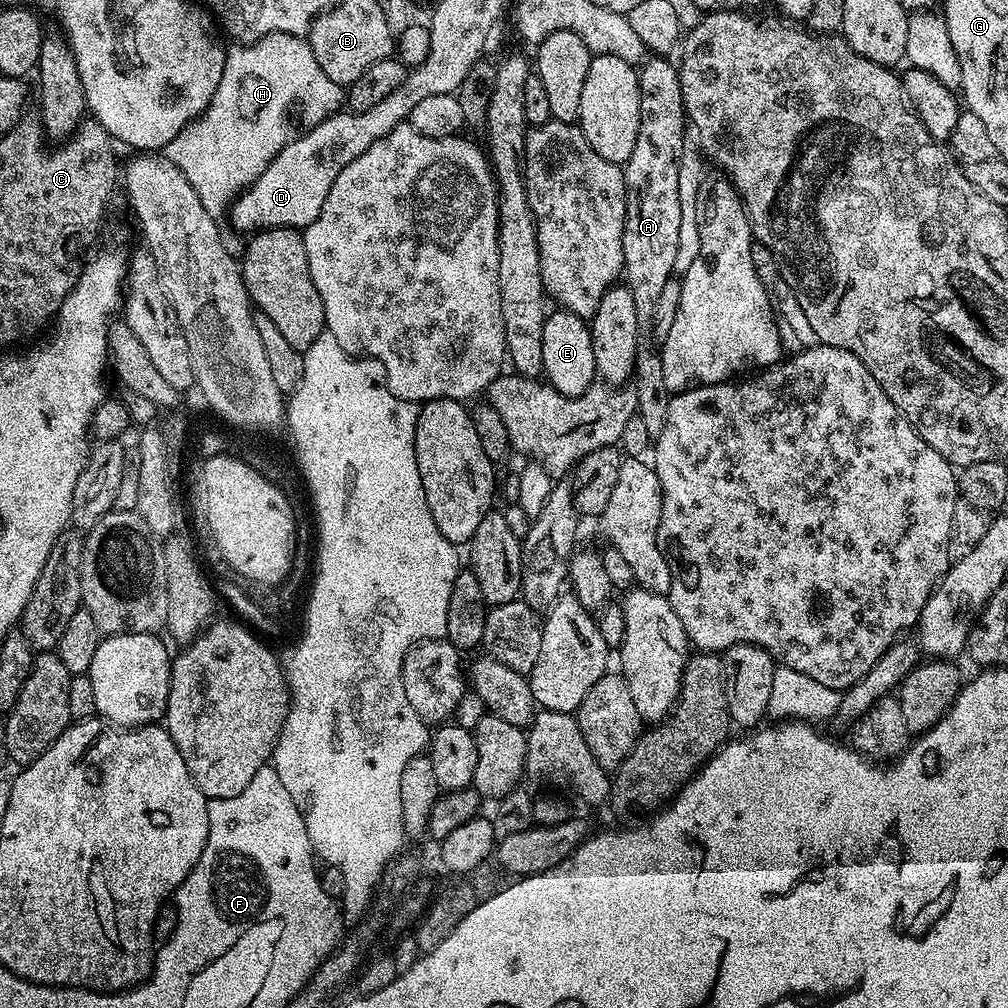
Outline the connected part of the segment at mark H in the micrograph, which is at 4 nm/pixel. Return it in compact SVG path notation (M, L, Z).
M275 32L255 40L253 44L232 47L227 49L224 57L222 82L218 82L218 90L214 90L214 98L210 98L206 110L189 122L162 150L164 159L178 166L186 176L186 182L194 186L194 194L198 194L198 198L202 198L202 206L206 206L206 214L217 218L223 217L232 201L252 183L252 168L263 169L293 139L292 120L288 115L295 104L308 126L322 122L332 113L341 111L346 104L345 89L322 74L322 66L318 66L318 58L314 58L314 50L310 50L305 37Z

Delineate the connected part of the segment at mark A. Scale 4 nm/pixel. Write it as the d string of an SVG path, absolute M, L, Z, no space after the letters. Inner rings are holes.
M649 55L639 65L638 75L642 102L638 122L638 142L634 142L634 154L630 154L628 163L623 165L626 182L626 222L622 234L624 251L622 276L630 290L630 298L634 298L634 314L638 314L638 322L641 326L648 326L654 318L654 302L658 302L666 282L673 279L678 258L678 230L682 230L682 202L678 202L678 162L686 147L684 141L686 113L682 102L680 70L669 57Z

